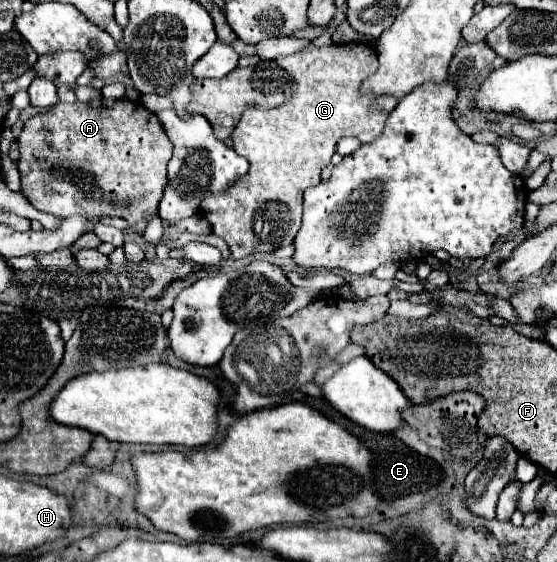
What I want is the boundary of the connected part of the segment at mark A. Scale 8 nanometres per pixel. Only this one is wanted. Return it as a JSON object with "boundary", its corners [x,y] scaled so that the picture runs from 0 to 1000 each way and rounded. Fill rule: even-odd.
{"boundary":[[[181,173],[174,180],[131,187],[106,180],[88,201],[59,205],[34,240],[34,269],[38,283],[31,297],[38,301],[38,333],[63,372],[106,386],[217,386],[232,397],[239,415],[257,418],[264,397],[282,383],[282,368],[300,329],[300,290],[311,262],[282,208],[253,183]]]}

